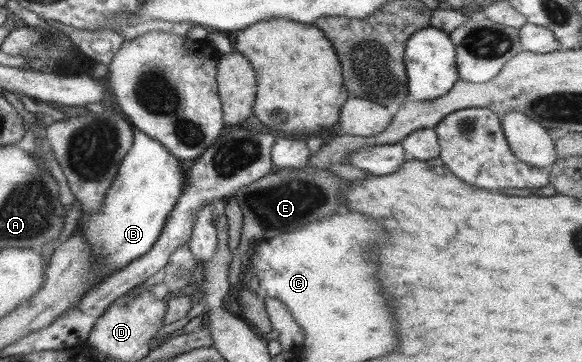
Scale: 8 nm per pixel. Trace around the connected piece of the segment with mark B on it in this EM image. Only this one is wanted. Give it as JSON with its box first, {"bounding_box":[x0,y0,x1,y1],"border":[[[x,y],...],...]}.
{"bounding_box":[78,127,184,276],"border":[[[133,127],[133,145],[124,157],[119,168],[119,174],[112,186],[106,191],[102,208],[94,214],[84,214],[79,219],[78,229],[82,231],[86,242],[92,246],[92,258],[96,260],[94,270],[104,270],[104,276],[111,276],[114,272],[122,270],[132,260],[144,256],[158,240],[172,209],[182,196],[184,188],[184,172],[182,162],[154,138],[150,138],[139,128]]]}

